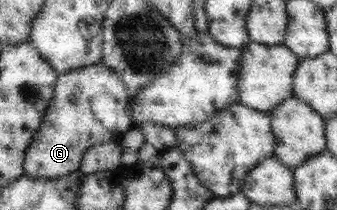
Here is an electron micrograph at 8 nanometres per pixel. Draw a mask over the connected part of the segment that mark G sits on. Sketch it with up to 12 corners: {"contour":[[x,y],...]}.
{"contour":[[102,62],[58,75],[23,174],[77,171],[133,128]]}

